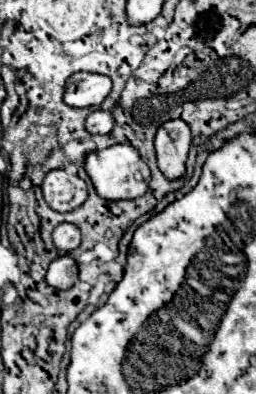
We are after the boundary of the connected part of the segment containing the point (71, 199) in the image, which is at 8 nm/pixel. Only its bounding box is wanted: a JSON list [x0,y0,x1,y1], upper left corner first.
[41,169,87,213]

